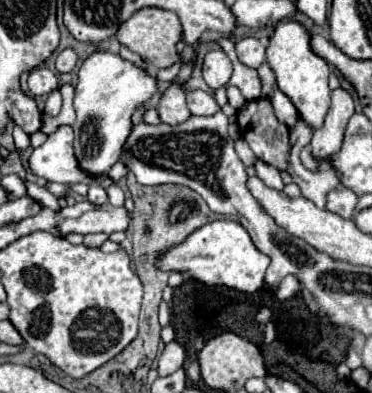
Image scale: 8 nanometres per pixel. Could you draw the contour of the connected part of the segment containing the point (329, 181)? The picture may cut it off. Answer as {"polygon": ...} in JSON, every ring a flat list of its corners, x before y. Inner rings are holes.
{"polygon":[[299,120,291,128,291,152,287,172,293,176,305,198,309,198,319,208,325,208,325,196,339,186,339,178,329,164,323,164,319,172,309,172,307,168,303,168,299,160,299,138,311,138,311,126,307,126,307,122,303,120]]}

